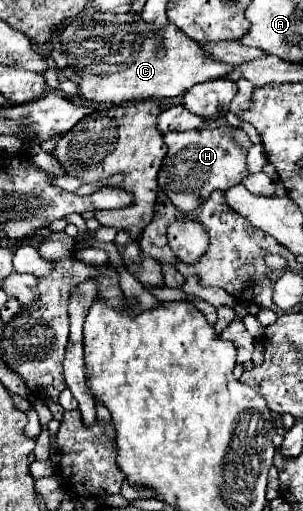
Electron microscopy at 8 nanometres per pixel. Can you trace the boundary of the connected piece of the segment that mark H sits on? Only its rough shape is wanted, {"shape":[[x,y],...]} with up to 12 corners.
{"shape":[[235,126],[167,132],[159,188],[181,212],[239,184]]}

